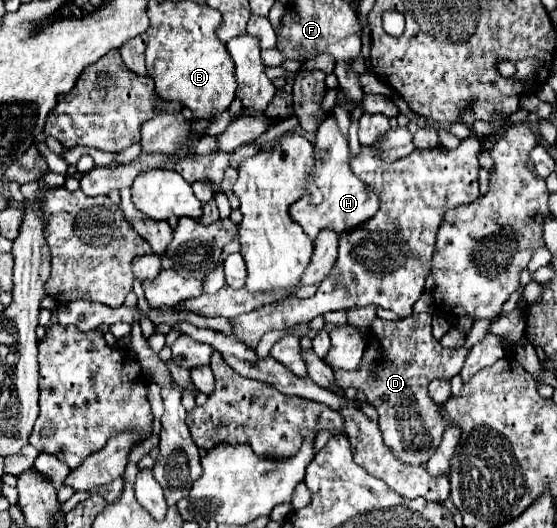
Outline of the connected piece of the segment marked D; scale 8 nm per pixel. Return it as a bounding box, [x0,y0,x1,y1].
[334,287,521,463]

